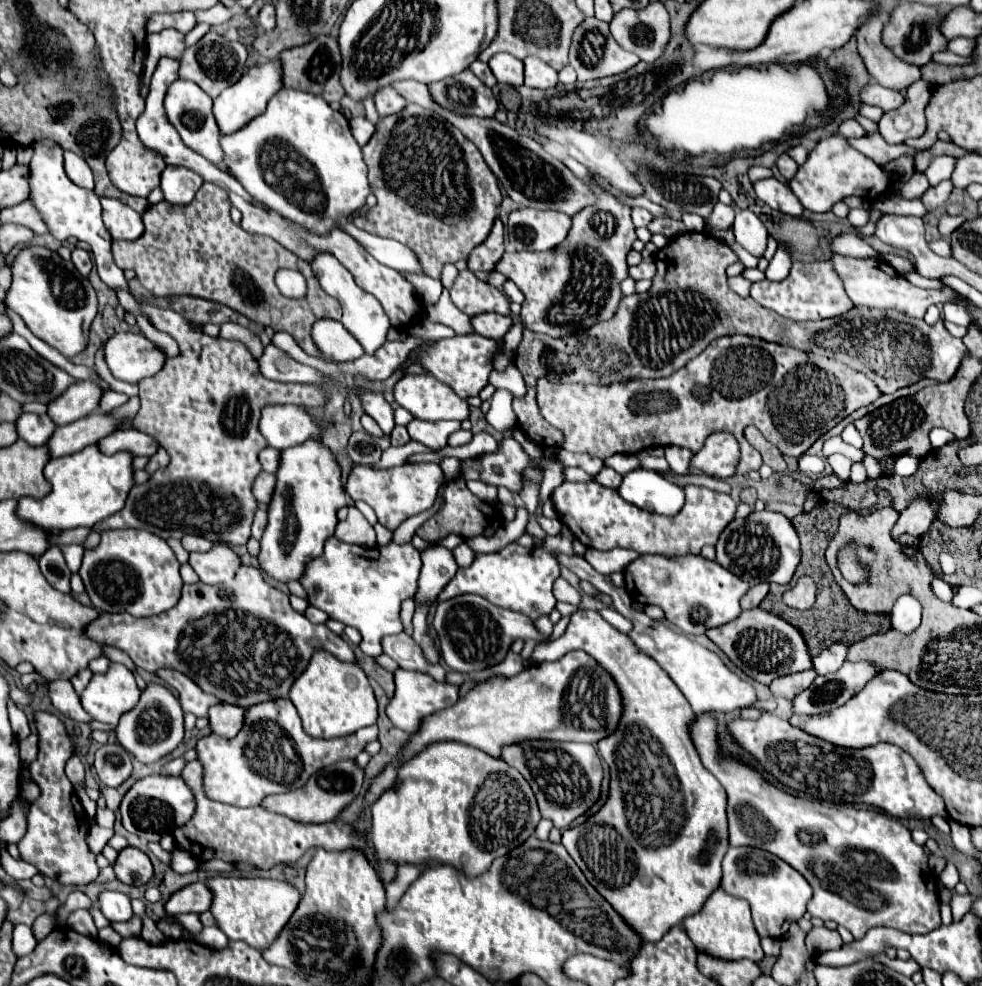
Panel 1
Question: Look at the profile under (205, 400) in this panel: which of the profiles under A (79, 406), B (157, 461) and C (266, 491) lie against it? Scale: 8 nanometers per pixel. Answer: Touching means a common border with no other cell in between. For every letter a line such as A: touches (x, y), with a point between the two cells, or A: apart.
A: apart
B: touches (169, 459)
C: touches (252, 486)

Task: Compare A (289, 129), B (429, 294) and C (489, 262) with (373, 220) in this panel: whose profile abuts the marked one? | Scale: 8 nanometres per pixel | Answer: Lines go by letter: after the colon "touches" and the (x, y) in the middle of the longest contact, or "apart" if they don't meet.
A: touches (367, 170)
B: touches (431, 276)
C: touches (484, 239)

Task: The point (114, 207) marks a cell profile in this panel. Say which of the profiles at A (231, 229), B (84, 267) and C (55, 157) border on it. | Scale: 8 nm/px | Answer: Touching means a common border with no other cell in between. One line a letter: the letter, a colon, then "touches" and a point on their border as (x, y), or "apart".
A: touches (137, 238)
B: apart
C: touches (103, 222)

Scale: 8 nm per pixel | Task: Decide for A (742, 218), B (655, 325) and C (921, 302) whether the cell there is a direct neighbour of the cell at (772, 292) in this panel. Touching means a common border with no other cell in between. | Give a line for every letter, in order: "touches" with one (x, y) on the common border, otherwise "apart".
A: apart
B: touches (794, 319)
C: touches (841, 281)

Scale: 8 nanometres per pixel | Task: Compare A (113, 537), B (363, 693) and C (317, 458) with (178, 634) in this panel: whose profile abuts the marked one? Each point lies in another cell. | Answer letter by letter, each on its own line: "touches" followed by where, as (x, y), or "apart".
A: touches (145, 617)
B: touches (310, 659)
C: touches (261, 570)

